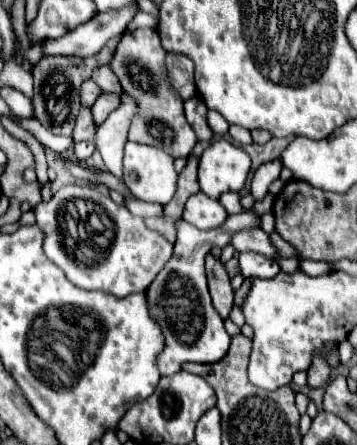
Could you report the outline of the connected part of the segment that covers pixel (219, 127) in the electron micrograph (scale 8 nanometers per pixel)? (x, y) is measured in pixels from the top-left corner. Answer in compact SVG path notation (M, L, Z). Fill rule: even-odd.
M208 110L208 124L214 130L214 134L218 134L218 136L224 136L228 132L228 126L230 126L224 120L224 116L220 116L220 112L216 112L216 110Z

